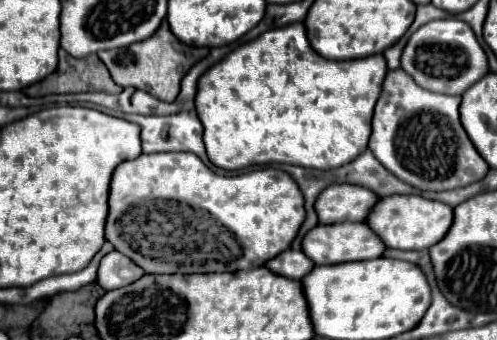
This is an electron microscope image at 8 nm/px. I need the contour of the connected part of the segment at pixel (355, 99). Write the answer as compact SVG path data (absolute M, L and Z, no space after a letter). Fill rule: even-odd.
M302 22L268 30L256 40L230 52L218 66L208 68L198 80L196 110L204 124L204 144L214 166L240 170L262 164L294 164L332 170L354 160L368 148L374 104L380 96L388 66L384 54L362 60L326 60L310 46Z

